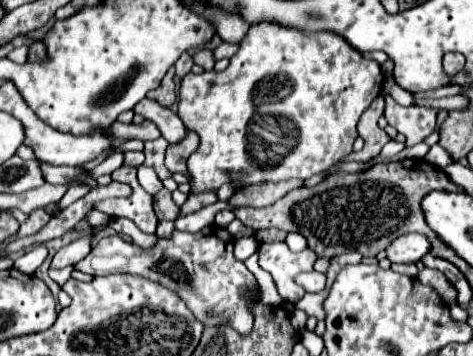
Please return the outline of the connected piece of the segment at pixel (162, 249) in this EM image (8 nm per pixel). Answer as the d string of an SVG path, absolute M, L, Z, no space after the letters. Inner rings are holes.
M206 226L196 234L174 230L170 240L158 240L152 250L142 250L136 244L122 240L120 236L102 238L86 258L74 264L74 270L92 274L92 276L108 276L108 274L138 274L150 280L158 280L168 288L174 288L178 296L186 302L186 306L208 324L230 324L238 328L244 336L250 334L252 314L248 312L248 300L242 296L244 290L254 290L256 278L248 272L248 268L234 258L232 254L234 238L226 228Z

